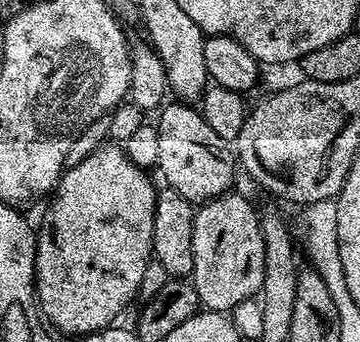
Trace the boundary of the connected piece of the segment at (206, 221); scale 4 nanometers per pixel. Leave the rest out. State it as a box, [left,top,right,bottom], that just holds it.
[192,193,264,312]

